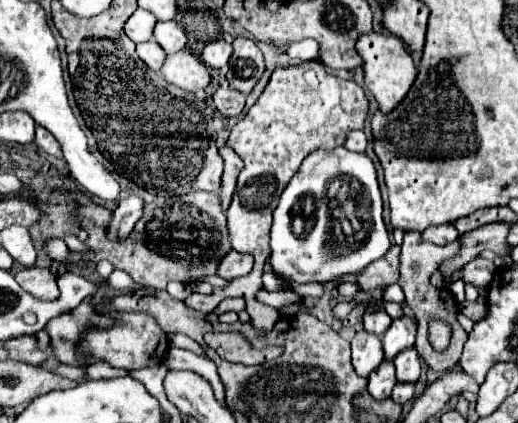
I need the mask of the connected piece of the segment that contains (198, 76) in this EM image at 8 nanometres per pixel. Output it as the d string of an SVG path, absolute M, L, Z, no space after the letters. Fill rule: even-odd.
M190 51L168 55L160 71L168 83L184 91L200 91L210 83L210 73L206 71L204 63Z

